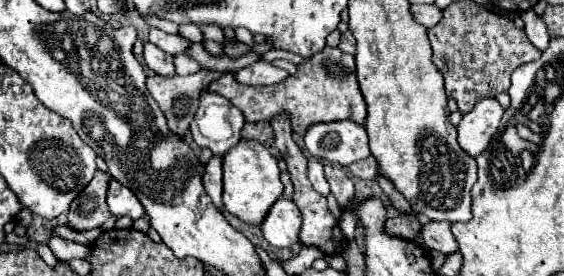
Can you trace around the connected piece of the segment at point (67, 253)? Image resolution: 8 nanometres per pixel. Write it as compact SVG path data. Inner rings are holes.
M51 236L49 244L51 252L59 258L59 260L73 260L73 258L83 258L83 256L89 256L90 249L83 244L77 244L73 240L65 240L65 238L59 238L59 236Z

